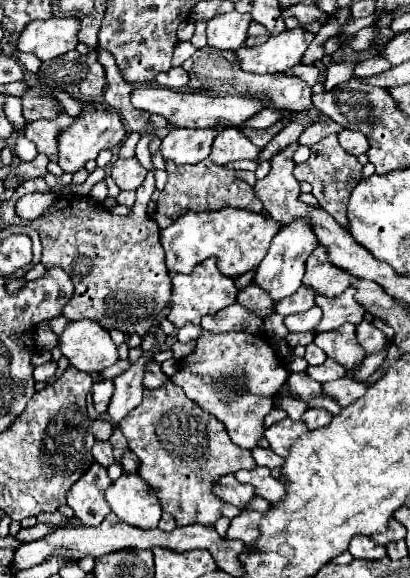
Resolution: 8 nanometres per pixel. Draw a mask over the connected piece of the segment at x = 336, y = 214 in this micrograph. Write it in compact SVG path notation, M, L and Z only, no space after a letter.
M330 134L324 140L320 140L318 144L312 146L312 154L306 162L296 164L294 168L294 176L298 180L306 180L312 184L312 194L316 196L316 200L320 202L320 206L340 224L340 226L348 229L348 196L352 194L352 190L356 188L360 176L362 176L362 164L358 162L356 156L344 152L344 148L340 148L338 144L338 136Z

